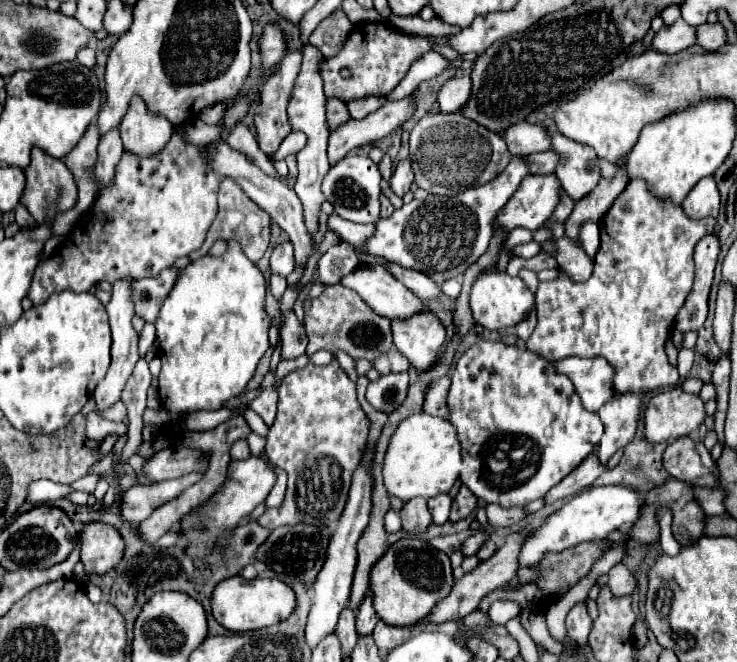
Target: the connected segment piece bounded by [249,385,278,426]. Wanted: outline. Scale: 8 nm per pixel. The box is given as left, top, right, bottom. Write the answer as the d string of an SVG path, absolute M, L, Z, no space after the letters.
M275 386L264 390L259 397L249 404L249 408L258 413L264 422L271 426L277 413L278 391Z

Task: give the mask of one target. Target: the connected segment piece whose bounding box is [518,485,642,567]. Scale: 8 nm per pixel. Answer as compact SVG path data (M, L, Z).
M606 485L606 487L592 487L578 495L574 495L572 501L564 503L556 513L548 515L536 531L528 535L528 539L522 543L518 565L520 567L534 567L544 559L548 553L560 553L564 549L570 549L574 545L580 545L584 541L602 541L614 531L620 531L624 527L632 527L632 523L638 519L642 507L642 499L632 491L630 487L622 485Z

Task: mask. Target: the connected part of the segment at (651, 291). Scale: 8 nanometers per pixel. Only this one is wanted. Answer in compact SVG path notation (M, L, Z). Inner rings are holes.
M636 179L614 199L612 207L600 221L600 249L594 257L594 273L584 283L570 281L564 273L560 279L550 283L540 283L536 291L536 309L538 323L526 349L532 353L544 355L548 361L560 357L604 357L614 367L614 391L628 393L632 387L638 391L652 391L666 385L676 385L680 381L678 369L670 365L664 341L672 333L674 317L682 307L686 295L692 287L692 253L696 243L716 231L716 219L692 221L684 215L682 207L676 207L668 201L660 201L650 195L646 183Z

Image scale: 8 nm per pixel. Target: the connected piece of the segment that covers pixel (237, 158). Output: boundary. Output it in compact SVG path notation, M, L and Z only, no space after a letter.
M220 143L220 145L216 147L212 169L216 169L222 177L232 177L236 183L240 183L240 187L244 189L244 193L246 193L254 203L258 203L258 205L270 215L270 219L272 219L274 223L278 223L278 225L288 233L288 237L290 237L290 241L292 241L292 245L294 245L294 251L296 251L296 265L304 265L306 259L308 259L308 255L312 255L312 251L314 251L314 241L310 239L310 235L308 235L308 231L306 231L306 227L304 227L304 223L302 223L302 219L300 219L302 203L300 203L300 199L296 197L296 193L290 191L282 181L278 181L278 179L274 179L274 177L262 173L256 165L250 165L242 153L234 151L234 149L228 147L226 143Z

